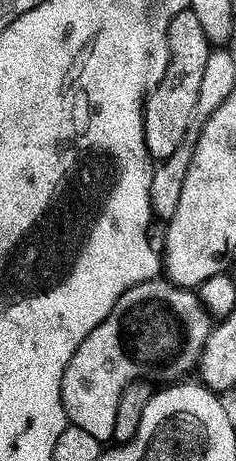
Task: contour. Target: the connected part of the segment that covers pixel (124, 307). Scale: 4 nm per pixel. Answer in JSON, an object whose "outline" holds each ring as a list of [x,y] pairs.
{"outline":[[[161,277],[151,278],[124,292],[120,300],[112,308],[112,312],[76,348],[76,356],[68,360],[68,368],[64,372],[62,381],[62,403],[66,409],[66,416],[71,426],[84,428],[91,436],[100,440],[110,440],[114,437],[116,424],[116,404],[120,404],[120,396],[126,391],[128,383],[143,377],[142,370],[150,370],[163,362],[170,366],[171,379],[182,380],[186,374],[197,367],[200,352],[208,340],[212,329],[212,320],[198,300],[197,293],[185,286],[175,286],[169,280]]]}

